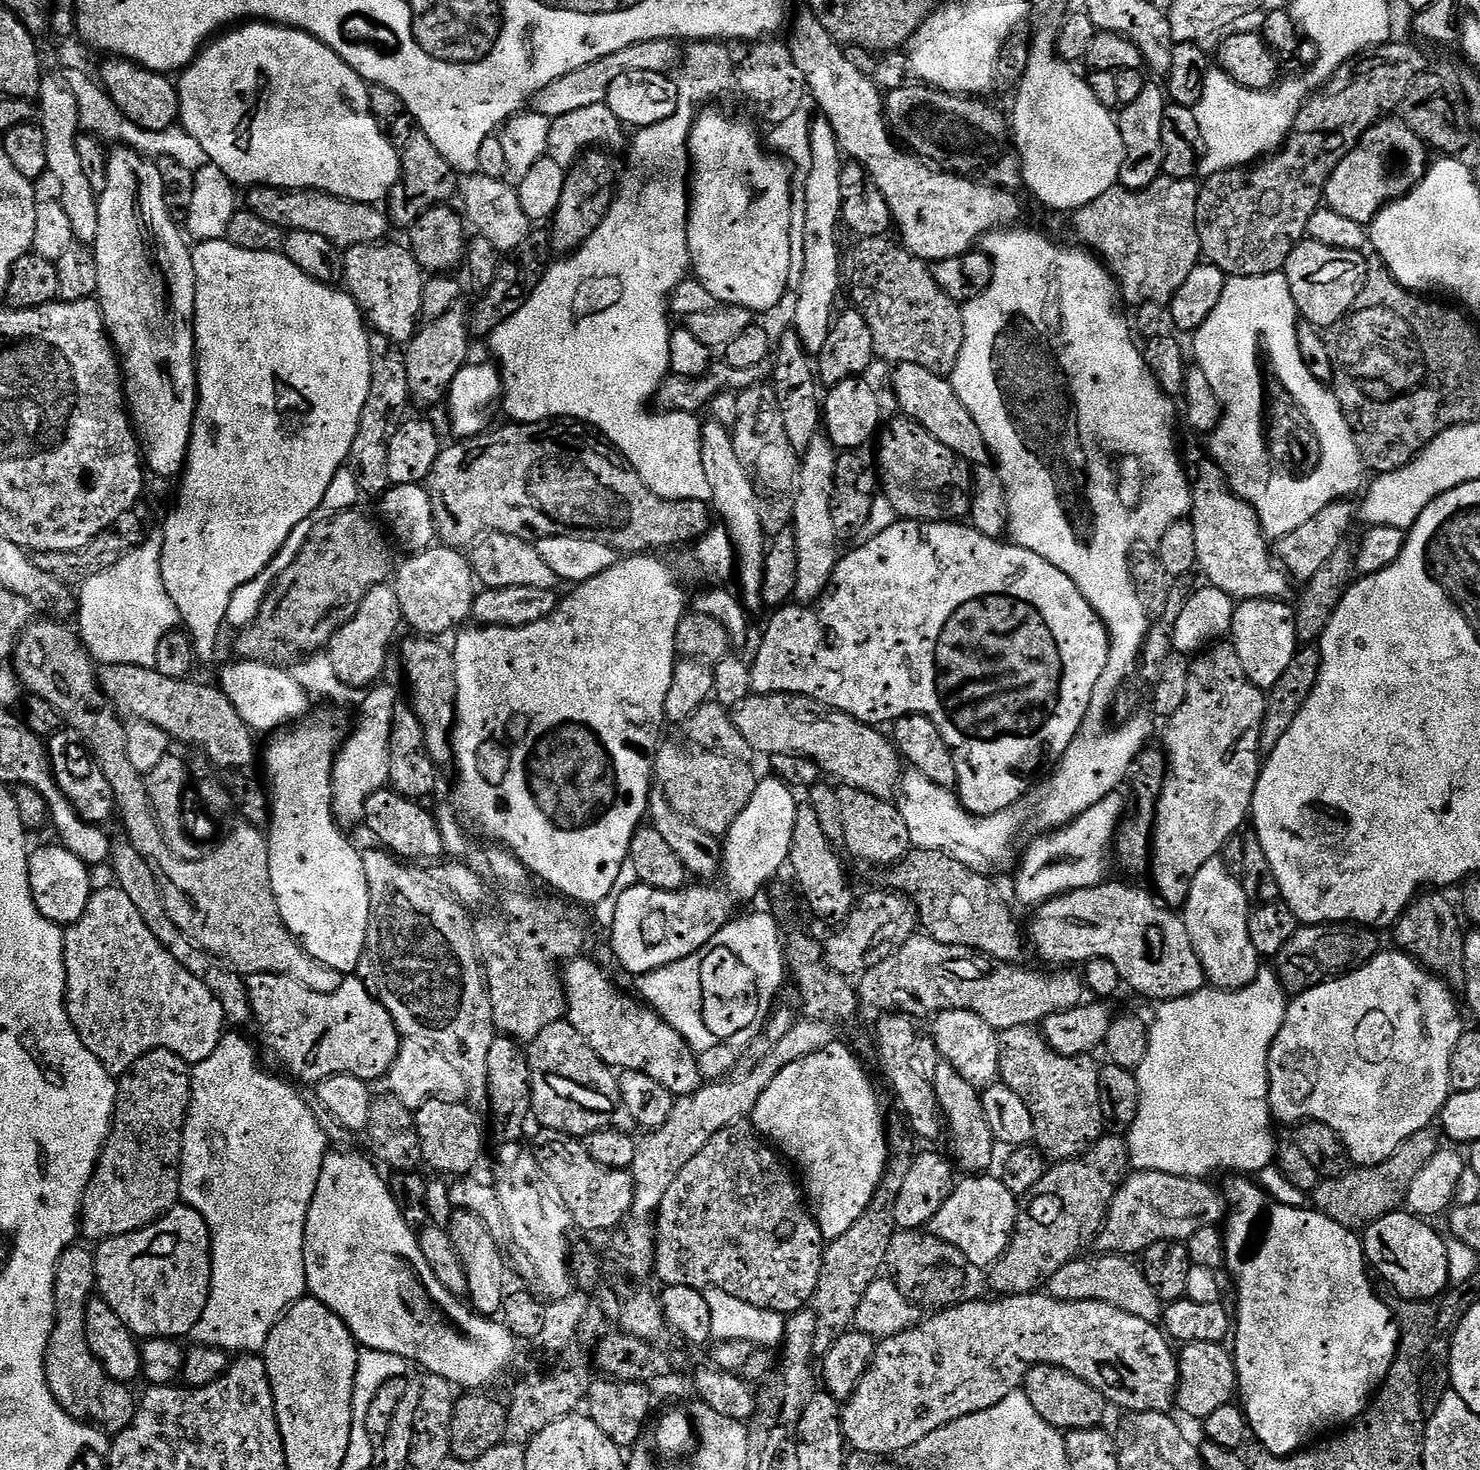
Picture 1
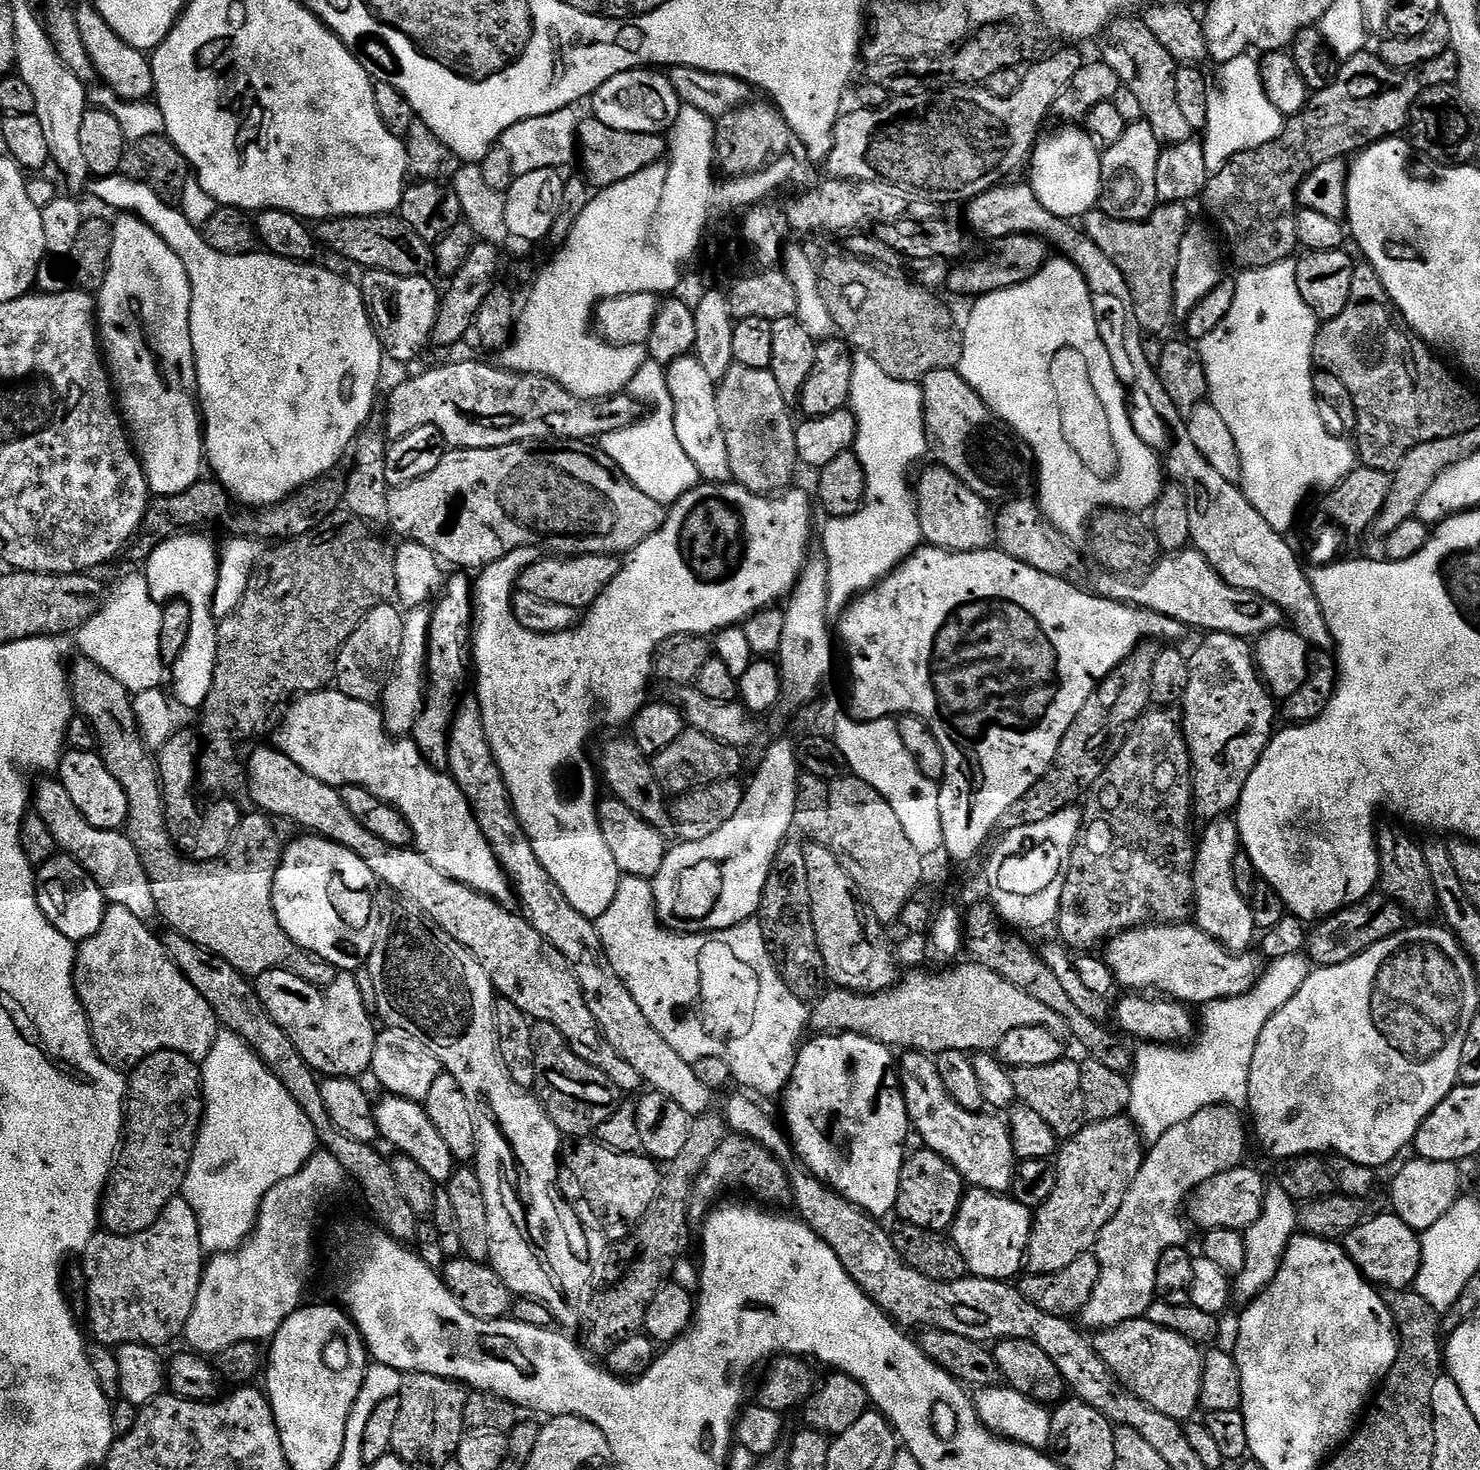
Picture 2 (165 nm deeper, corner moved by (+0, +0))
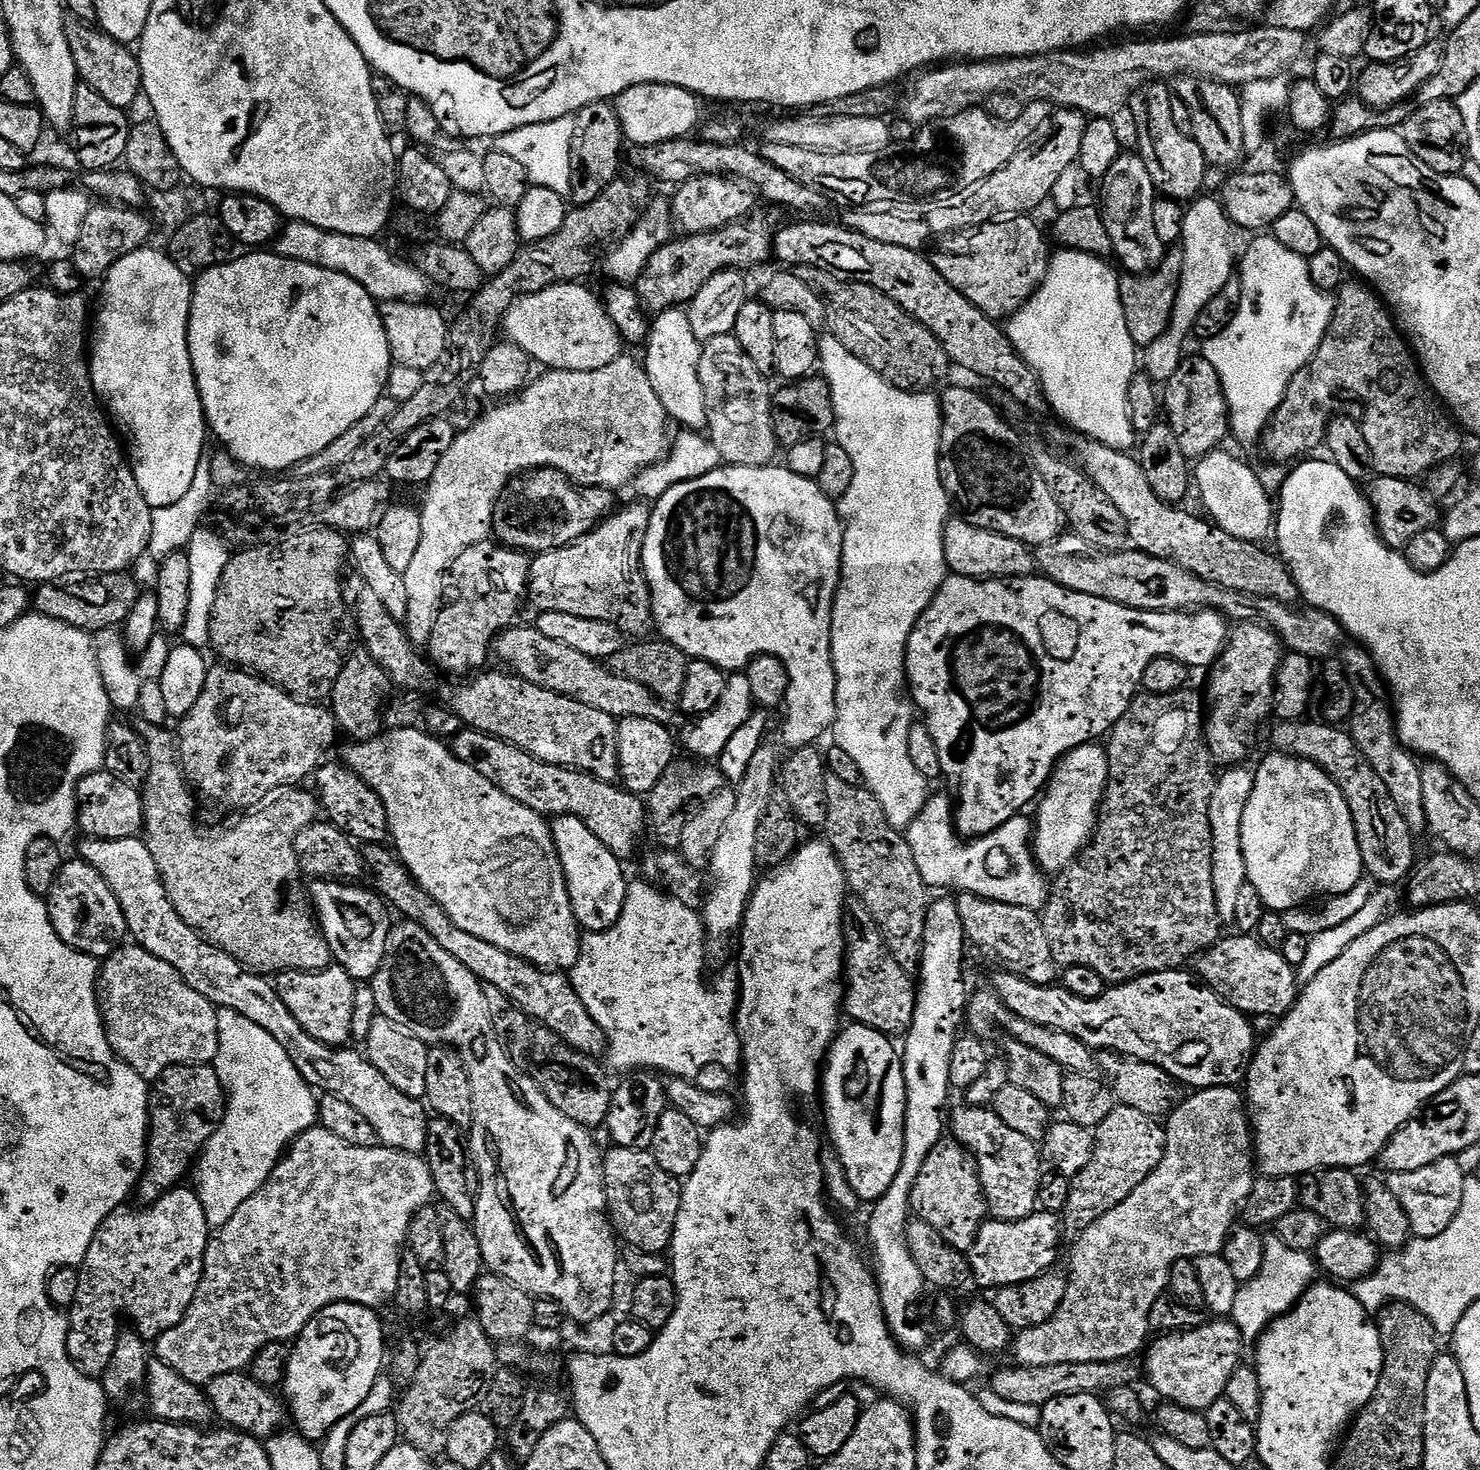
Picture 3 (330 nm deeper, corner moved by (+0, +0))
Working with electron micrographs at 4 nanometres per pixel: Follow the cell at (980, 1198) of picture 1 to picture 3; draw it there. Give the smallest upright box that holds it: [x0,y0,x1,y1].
[966,1210,1062,1290]

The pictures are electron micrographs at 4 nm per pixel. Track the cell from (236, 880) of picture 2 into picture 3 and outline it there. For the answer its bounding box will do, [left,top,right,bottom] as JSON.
[142,730,333,974]

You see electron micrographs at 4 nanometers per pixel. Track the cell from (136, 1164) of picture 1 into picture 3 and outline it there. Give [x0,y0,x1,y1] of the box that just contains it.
[138,1064,226,1205]

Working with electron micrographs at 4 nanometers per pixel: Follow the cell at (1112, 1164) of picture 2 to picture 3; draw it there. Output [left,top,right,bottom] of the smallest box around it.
[1062,1106,1164,1238]

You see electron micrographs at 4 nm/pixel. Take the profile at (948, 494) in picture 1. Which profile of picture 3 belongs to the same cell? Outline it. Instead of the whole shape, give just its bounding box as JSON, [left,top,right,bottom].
[944,518,1037,580]

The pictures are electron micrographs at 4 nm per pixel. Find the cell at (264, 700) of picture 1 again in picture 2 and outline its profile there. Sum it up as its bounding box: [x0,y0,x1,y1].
[275,690,514,906]

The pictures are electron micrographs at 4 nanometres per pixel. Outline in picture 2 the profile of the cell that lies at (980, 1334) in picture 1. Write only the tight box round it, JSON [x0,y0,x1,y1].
[1095,1318,1205,1422]

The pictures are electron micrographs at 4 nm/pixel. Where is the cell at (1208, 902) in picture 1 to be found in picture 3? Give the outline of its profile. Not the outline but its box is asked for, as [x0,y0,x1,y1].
[1210,766,1254,921]

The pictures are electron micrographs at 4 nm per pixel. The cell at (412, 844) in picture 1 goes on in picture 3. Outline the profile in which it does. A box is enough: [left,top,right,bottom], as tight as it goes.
[314,762,389,845]

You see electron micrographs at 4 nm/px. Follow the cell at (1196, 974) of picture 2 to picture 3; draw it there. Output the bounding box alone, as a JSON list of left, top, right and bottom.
[1198,934,1298,1018]

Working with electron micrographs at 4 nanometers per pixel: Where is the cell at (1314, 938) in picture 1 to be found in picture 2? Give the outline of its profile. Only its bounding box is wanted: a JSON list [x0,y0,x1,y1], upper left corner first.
[1306,894,1406,968]

